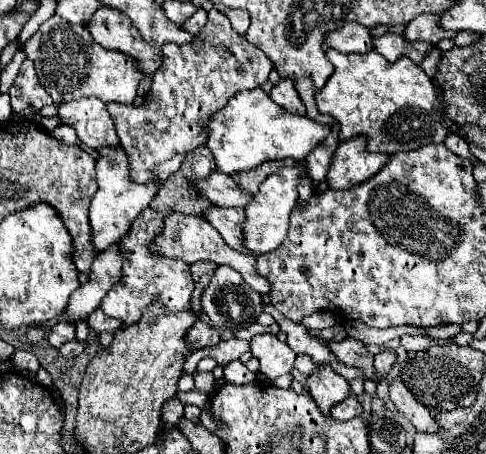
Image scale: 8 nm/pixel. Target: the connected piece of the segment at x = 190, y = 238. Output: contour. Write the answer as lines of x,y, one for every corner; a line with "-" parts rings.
171,214
165,218
165,230
161,234
163,242
161,242
161,254
167,256
167,258
173,258
173,260
183,260
185,264
193,264
193,262
199,262
199,260
213,260
217,264
227,264
231,266
233,270
237,270
243,280
253,288
257,290
259,294
269,294
271,292
271,286
267,284
267,280
263,280
263,276
259,276
255,272
255,256
243,256
239,254
237,250
229,248
225,244
225,240
221,238
221,234
203,218
199,216
185,216
185,214

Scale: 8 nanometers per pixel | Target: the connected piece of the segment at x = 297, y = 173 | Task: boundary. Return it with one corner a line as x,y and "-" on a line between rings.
295,164
295,166
279,168
275,174
271,174
261,184
259,192
253,196
251,204
245,208
245,214
247,214
247,222
245,222
245,246
251,252
265,254
265,252
273,252
275,248
279,248
279,244
283,244
283,240
287,238
291,210
297,206
297,200
299,200
297,186
299,186
299,182
305,176
307,176
307,172
303,170
303,166

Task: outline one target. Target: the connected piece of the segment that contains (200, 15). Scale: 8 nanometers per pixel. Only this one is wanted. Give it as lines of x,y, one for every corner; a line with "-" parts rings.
199,8
187,22
185,22
185,28
189,28
187,32
199,32
201,28
203,28
203,24
205,24
205,20
207,20
207,10
203,10
203,8

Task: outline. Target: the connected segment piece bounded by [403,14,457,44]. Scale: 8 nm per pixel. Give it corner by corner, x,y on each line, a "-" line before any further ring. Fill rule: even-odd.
421,14
415,20
411,20
407,24
405,30
405,40
415,42
415,40
425,40
425,42
433,42
437,44
443,38
455,38
457,34
445,28
439,28
439,16
437,14

